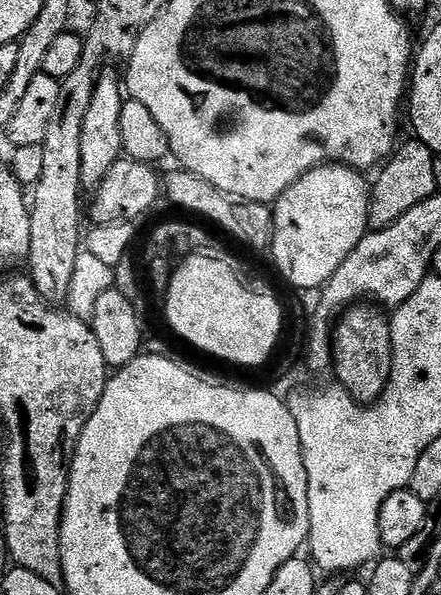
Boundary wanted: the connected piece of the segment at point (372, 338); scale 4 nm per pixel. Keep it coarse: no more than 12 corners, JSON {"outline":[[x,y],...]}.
{"outline":[[358,302],[336,321],[332,367],[376,404],[393,369],[391,320]]}

